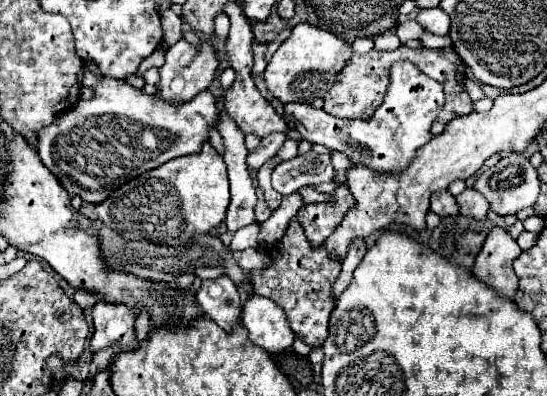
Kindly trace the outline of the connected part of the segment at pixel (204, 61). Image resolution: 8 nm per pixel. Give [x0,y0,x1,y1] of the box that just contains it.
[159,40,219,104]

